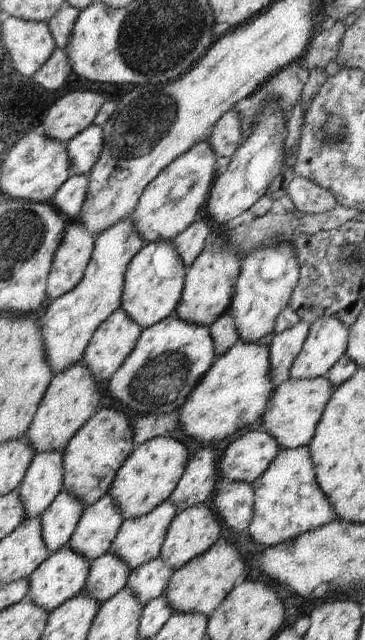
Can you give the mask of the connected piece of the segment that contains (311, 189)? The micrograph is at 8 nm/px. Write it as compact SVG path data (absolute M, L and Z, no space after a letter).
M302 176L294 177L286 190L298 212L314 215L331 210L338 205L330 190L320 187L312 180Z

